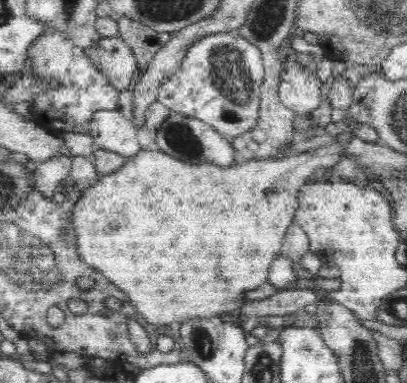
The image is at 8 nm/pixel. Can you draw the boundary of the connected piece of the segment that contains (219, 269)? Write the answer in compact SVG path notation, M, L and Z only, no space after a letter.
M353 131L341 133L331 145L325 145L311 152L286 156L285 158L255 159L251 161L239 161L227 168L219 168L213 164L185 163L161 151L143 151L129 157L127 163L118 169L116 173L101 176L91 187L83 191L72 209L72 223L70 230L73 232L76 243L76 253L89 268L96 269L105 276L117 289L124 293L129 303L135 308L138 318L142 322L156 327L176 327L190 320L208 320L210 317L221 316L227 311L235 314L239 308L246 304L245 291L253 291L259 285L268 280L271 263L280 255L285 234L294 221L295 210L299 207L299 189L309 183L310 176L319 168L331 169L346 157L347 145L355 138Z

